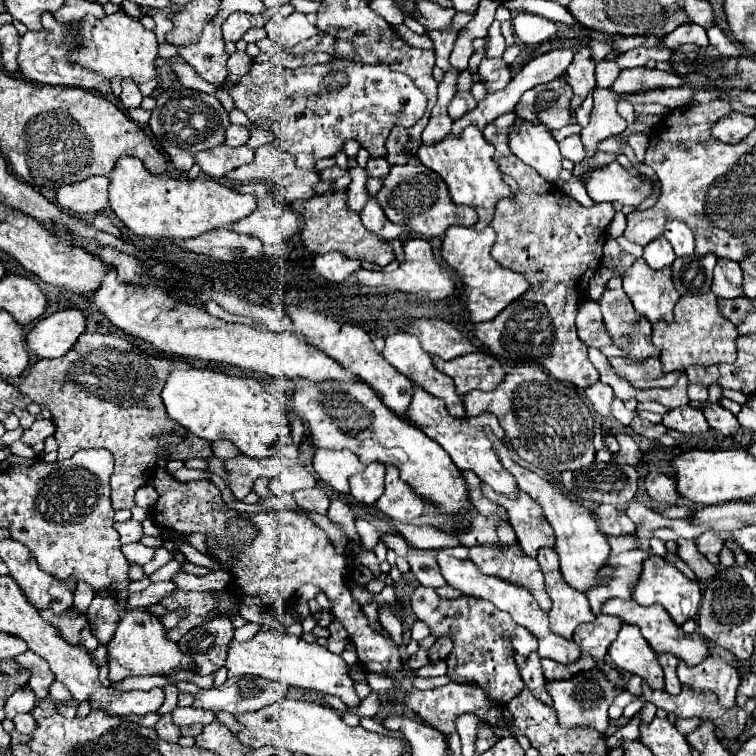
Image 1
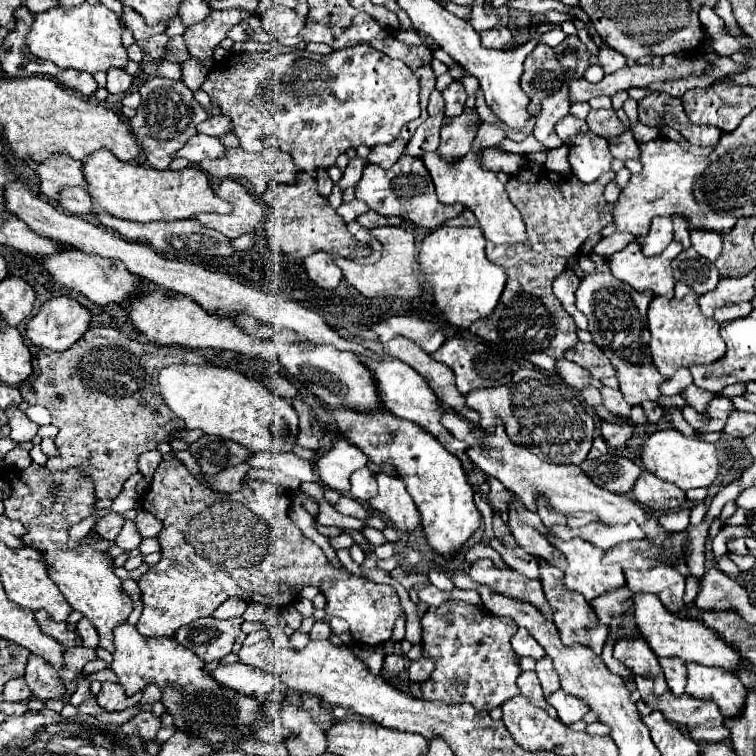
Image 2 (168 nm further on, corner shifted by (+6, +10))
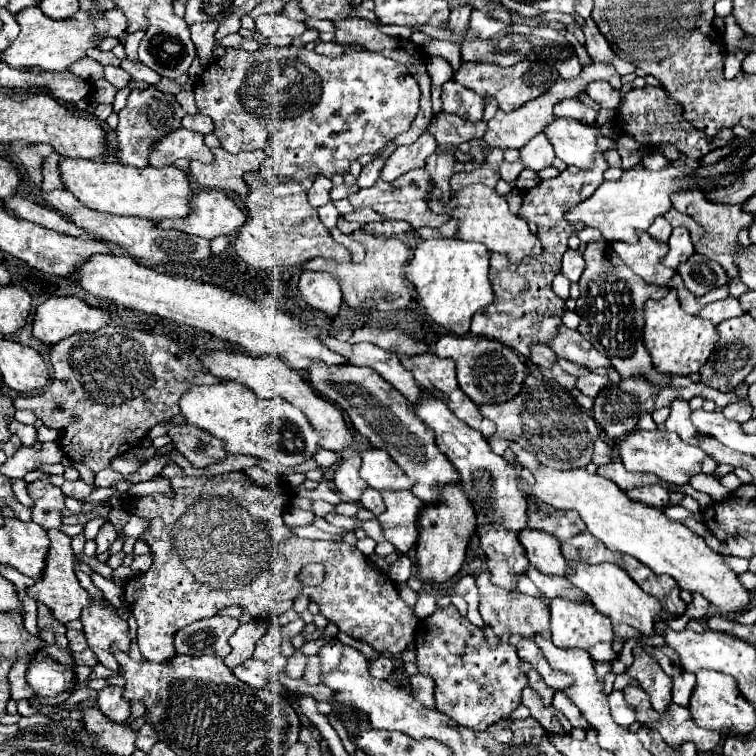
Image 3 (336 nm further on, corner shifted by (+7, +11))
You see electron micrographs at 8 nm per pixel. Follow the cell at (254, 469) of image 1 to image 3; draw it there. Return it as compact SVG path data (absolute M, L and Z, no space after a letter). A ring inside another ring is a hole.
M164 422L164 424L168 430L168 436L172 438L174 448L194 468L206 468L208 464L214 464L226 458L226 452L222 450L222 442L212 434L192 424L172 424L172 422Z

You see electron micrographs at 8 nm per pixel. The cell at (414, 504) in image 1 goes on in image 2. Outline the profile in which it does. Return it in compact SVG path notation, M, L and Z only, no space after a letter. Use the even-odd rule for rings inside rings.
M379 473L377 483L379 483L379 493L377 497L373 497L373 501L369 501L369 505L385 513L399 529L413 531L413 527L421 519L419 519L419 509L413 503L411 495L407 493L403 481L393 475Z

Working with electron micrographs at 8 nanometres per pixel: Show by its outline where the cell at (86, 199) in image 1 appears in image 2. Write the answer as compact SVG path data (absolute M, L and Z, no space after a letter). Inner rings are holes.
M53 155L45 163L37 167L37 175L41 179L41 193L51 201L61 197L61 189L65 187L85 187L85 175L81 173L81 161L65 155Z

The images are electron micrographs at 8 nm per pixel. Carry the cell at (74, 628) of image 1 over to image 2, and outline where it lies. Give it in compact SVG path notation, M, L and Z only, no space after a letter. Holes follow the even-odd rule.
M35 611L35 619L37 619L39 627L43 629L43 633L57 639L63 647L73 647L81 641L81 637L77 637L77 631L69 623L65 623L65 621L57 623L45 611Z

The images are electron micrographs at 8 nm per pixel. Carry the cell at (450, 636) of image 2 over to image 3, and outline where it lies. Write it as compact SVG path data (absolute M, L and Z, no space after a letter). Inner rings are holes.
M448 606L446 610L436 610L432 616L418 622L416 636L416 656L418 656L418 670L424 676L430 676L436 682L436 706L442 714L450 716L456 724L462 724L466 728L474 728L476 732L496 724L496 720L510 718L510 714L520 706L522 690L528 684L524 672L518 668L520 658L516 654L516 648L506 644L506 648L490 650L486 646L484 634L478 626L474 626L468 618L460 616L454 606Z

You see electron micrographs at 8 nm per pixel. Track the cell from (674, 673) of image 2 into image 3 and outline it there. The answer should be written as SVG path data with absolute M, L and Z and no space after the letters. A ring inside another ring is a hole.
M682 672L680 676L674 676L674 686L672 686L672 700L674 704L688 706L688 700L692 696L692 688L696 686L696 676L690 672Z

